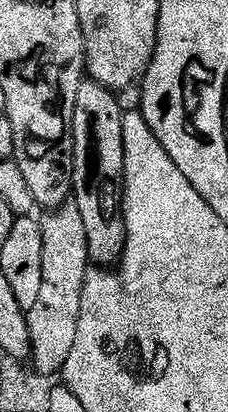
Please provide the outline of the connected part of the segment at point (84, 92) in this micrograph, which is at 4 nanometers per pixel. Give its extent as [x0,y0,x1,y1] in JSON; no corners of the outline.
[72,80,126,268]

